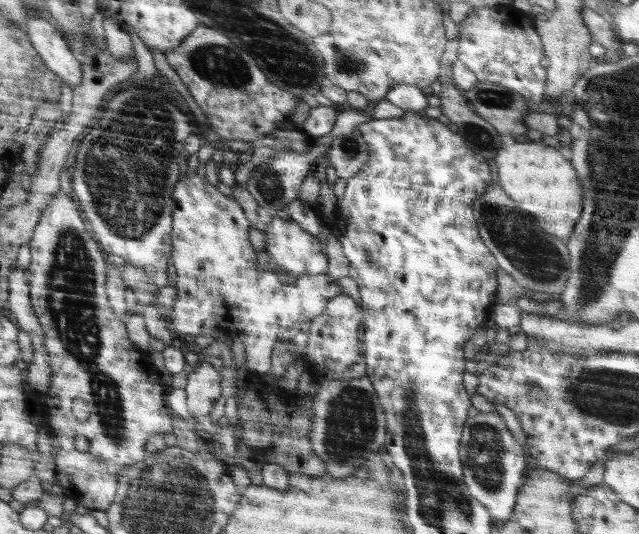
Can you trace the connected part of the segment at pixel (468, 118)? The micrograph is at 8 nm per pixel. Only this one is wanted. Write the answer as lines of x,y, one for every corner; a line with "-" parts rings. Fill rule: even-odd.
457,37
448,41
445,46
445,51
441,56
440,63
440,74
439,80
441,81
442,91
439,93
440,98
440,108
442,114
451,120
452,127
456,132
465,140
467,145
474,151
478,152
486,160
492,160
498,154
498,150
502,148
501,146
506,142
500,140
498,136
498,131
490,124
487,120
484,120
476,111
473,110
473,107
469,102
466,102
466,98
461,93
461,89
456,87
451,79
452,73
451,68
453,62
457,59

